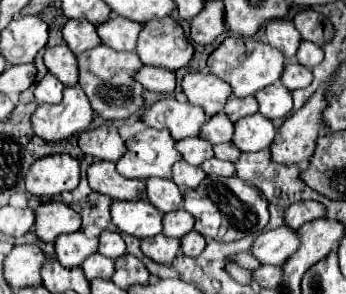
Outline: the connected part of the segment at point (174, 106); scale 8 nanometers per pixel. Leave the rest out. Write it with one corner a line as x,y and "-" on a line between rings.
162,98
144,110
140,120
148,128
168,128
174,140
198,136
206,120
206,114
200,106
190,102
178,102
176,98

